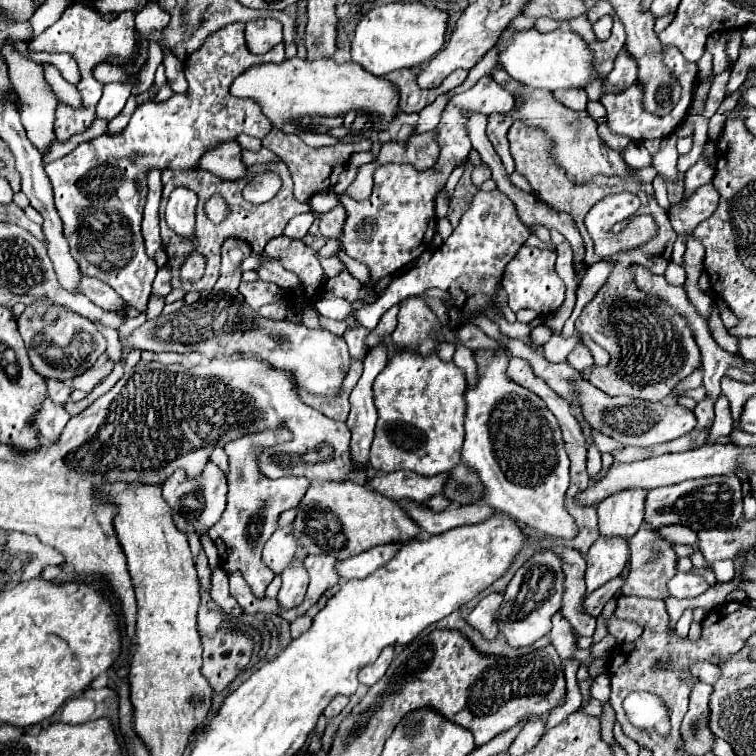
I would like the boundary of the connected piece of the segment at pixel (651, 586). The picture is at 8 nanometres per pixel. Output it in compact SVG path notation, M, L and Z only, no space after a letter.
M641 527L631 539L629 539L629 577L623 585L623 595L637 595L637 597L649 597L649 599L665 599L669 593L665 589L669 577L675 575L675 561L677 555L673 551L673 543L657 537L653 529Z

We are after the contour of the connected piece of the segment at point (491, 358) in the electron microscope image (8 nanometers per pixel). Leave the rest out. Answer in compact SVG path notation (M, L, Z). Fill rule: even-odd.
M475 349L473 359L477 363L477 383L465 391L465 443L461 449L461 463L469 467L483 483L481 503L513 515L517 521L557 537L573 537L577 525L565 511L563 501L569 489L569 457L563 449L561 429L555 415L547 409L545 401L533 391L511 381L507 375L509 349Z

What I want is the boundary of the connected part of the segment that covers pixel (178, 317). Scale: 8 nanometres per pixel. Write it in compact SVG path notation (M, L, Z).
M229 237L221 247L221 277L207 297L201 297L193 305L183 305L177 313L167 319L157 317L135 329L127 341L127 347L137 347L141 351L199 351L207 357L233 355L233 353L255 353L265 363L293 373L295 381L317 397L337 397L345 375L351 367L351 357L347 343L341 335L327 329L309 329L301 323L291 321L269 321L263 319L249 305L243 305L243 295L239 293L241 271L239 263L251 255L251 245L243 239Z

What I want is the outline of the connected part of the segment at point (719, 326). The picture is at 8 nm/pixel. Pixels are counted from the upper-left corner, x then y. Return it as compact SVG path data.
M713 303L711 308L709 328L711 330L712 337L721 348L729 351L730 353L738 353L737 338L731 336L724 327L723 322L719 316L716 303Z

